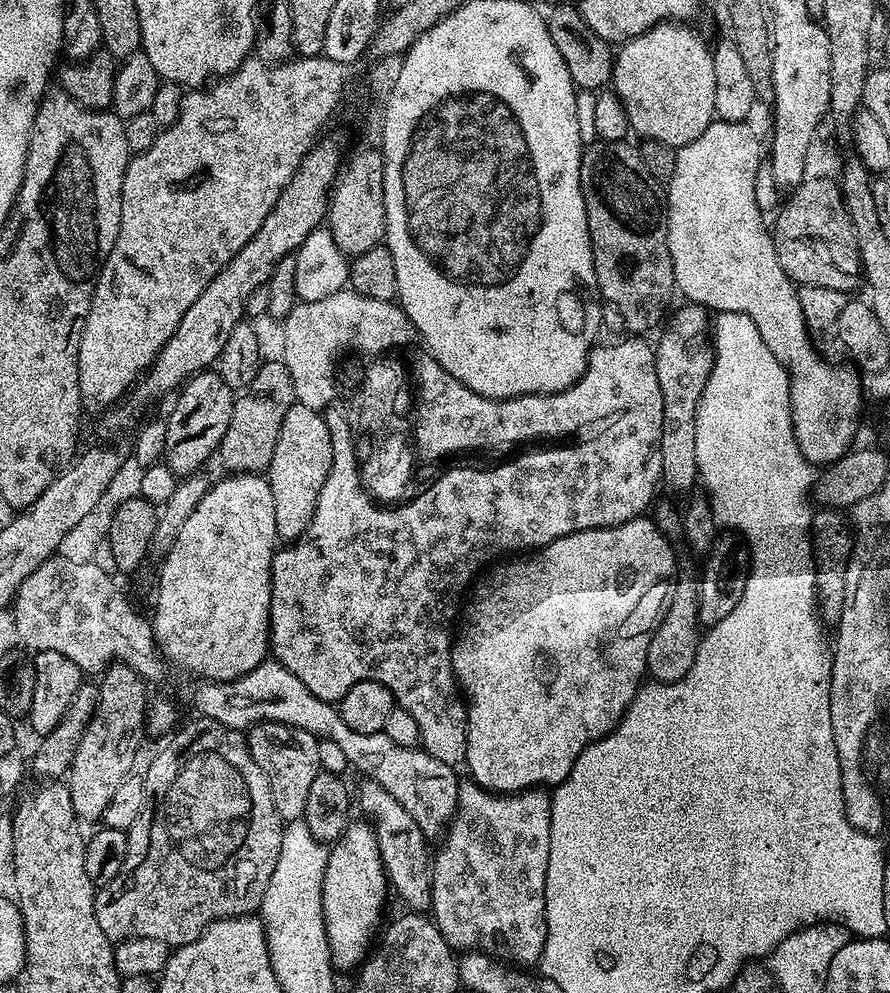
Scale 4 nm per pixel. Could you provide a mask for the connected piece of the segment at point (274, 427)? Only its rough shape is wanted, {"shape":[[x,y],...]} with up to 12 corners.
{"shape":[[263,361],[236,396],[218,449],[228,474],[264,474],[286,410],[290,370]]}

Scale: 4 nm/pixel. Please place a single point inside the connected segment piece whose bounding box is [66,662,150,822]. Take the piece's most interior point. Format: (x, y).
(105, 757)

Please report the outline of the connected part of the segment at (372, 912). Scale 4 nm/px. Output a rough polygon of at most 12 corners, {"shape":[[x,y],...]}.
{"shape":[[371,824],[331,845],[322,910],[332,963],[355,969],[390,896]]}

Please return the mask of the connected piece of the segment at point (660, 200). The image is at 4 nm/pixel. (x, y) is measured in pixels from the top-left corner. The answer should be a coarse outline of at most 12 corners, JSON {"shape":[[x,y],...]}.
{"shape":[[587,145],[580,185],[605,305],[632,334],[676,292],[668,198],[639,147]]}

